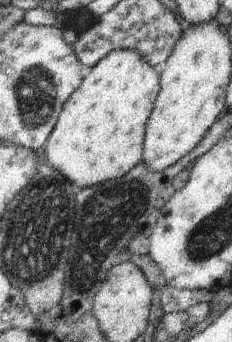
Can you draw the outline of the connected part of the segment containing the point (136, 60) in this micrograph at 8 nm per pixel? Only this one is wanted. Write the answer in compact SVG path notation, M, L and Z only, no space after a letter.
M120 50L108 54L85 73L79 89L65 103L56 129L41 151L41 158L64 174L77 190L119 180L144 160L144 138L148 120L161 90L161 67L149 64L137 51Z

